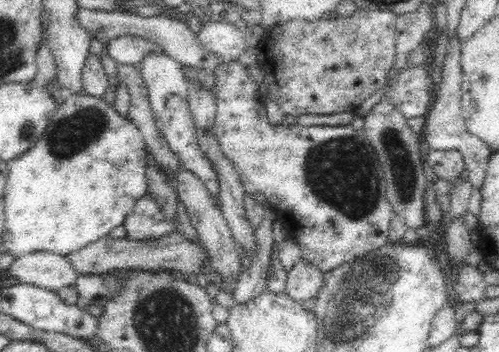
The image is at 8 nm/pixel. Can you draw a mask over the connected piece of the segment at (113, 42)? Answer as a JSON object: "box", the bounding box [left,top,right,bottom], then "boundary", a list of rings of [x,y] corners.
{"box":[106,35,162,65],"boundary":[[[123,35],[111,39],[106,45],[108,55],[117,63],[138,65],[148,53],[162,53],[152,40],[140,36]]]}

